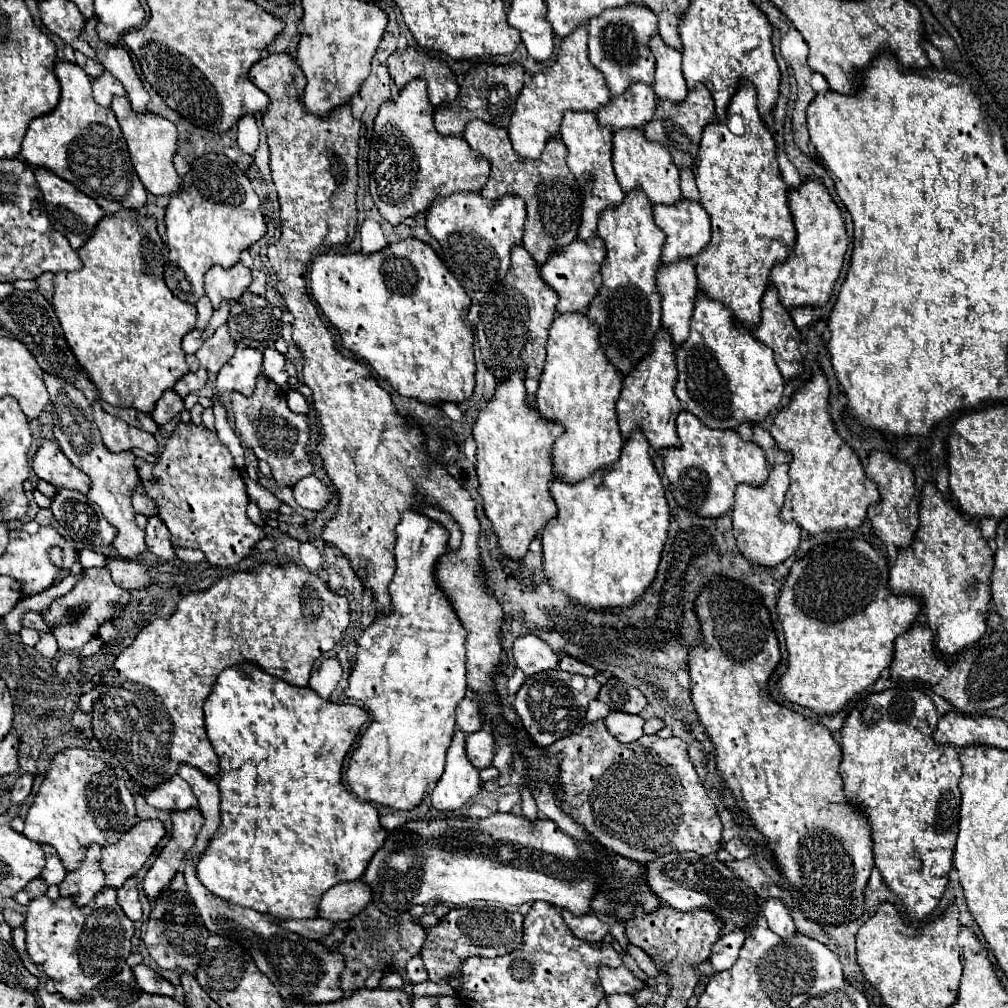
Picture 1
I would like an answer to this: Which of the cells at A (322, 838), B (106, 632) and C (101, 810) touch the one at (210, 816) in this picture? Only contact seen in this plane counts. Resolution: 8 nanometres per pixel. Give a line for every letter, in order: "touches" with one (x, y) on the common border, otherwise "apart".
A: touches (219, 821)
B: apart
C: apart

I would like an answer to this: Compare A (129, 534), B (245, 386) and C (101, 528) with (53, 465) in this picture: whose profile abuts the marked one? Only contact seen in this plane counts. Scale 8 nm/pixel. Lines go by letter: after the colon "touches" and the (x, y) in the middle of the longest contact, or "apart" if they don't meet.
A: touches (72, 463)
B: apart
C: touches (73, 489)

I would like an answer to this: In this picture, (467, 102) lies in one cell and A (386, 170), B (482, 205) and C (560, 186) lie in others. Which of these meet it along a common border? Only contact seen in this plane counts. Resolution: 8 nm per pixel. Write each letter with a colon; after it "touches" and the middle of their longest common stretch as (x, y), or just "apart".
A: touches (438, 131)
B: apart
C: touches (486, 122)

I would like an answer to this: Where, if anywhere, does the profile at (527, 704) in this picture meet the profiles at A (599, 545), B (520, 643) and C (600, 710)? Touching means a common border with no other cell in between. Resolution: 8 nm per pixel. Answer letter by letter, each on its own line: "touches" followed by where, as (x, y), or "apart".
A: apart
B: touches (540, 671)
C: touches (586, 710)

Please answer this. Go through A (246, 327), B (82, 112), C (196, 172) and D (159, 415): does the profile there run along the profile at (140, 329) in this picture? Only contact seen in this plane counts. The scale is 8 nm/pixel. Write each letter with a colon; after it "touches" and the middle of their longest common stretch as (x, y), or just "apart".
A: apart
B: touches (126, 208)
C: touches (166, 283)
D: touches (159, 398)

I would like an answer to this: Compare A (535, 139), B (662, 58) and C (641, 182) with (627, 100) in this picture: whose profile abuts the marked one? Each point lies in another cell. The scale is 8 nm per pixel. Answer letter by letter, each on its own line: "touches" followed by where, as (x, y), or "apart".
A: touches (603, 106)
B: touches (654, 93)
C: touches (628, 128)

